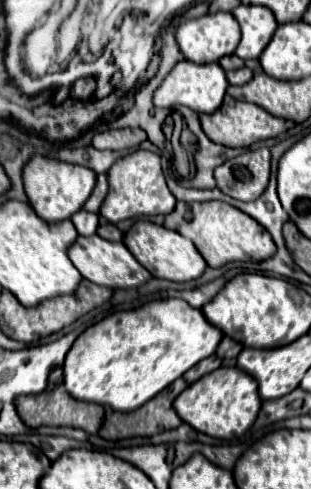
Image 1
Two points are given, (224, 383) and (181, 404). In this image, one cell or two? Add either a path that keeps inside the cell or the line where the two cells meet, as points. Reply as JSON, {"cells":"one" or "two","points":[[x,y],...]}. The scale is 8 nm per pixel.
{"cells":"one","points":[[185,408]]}

